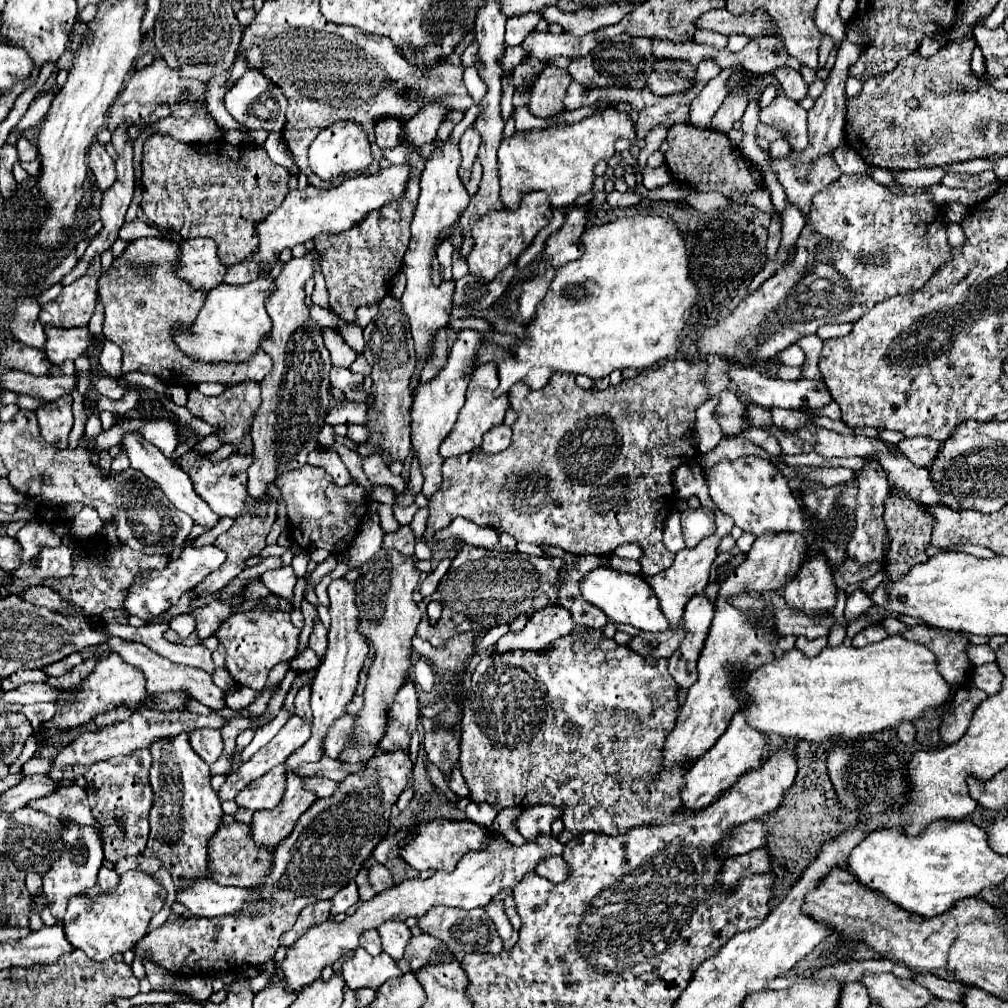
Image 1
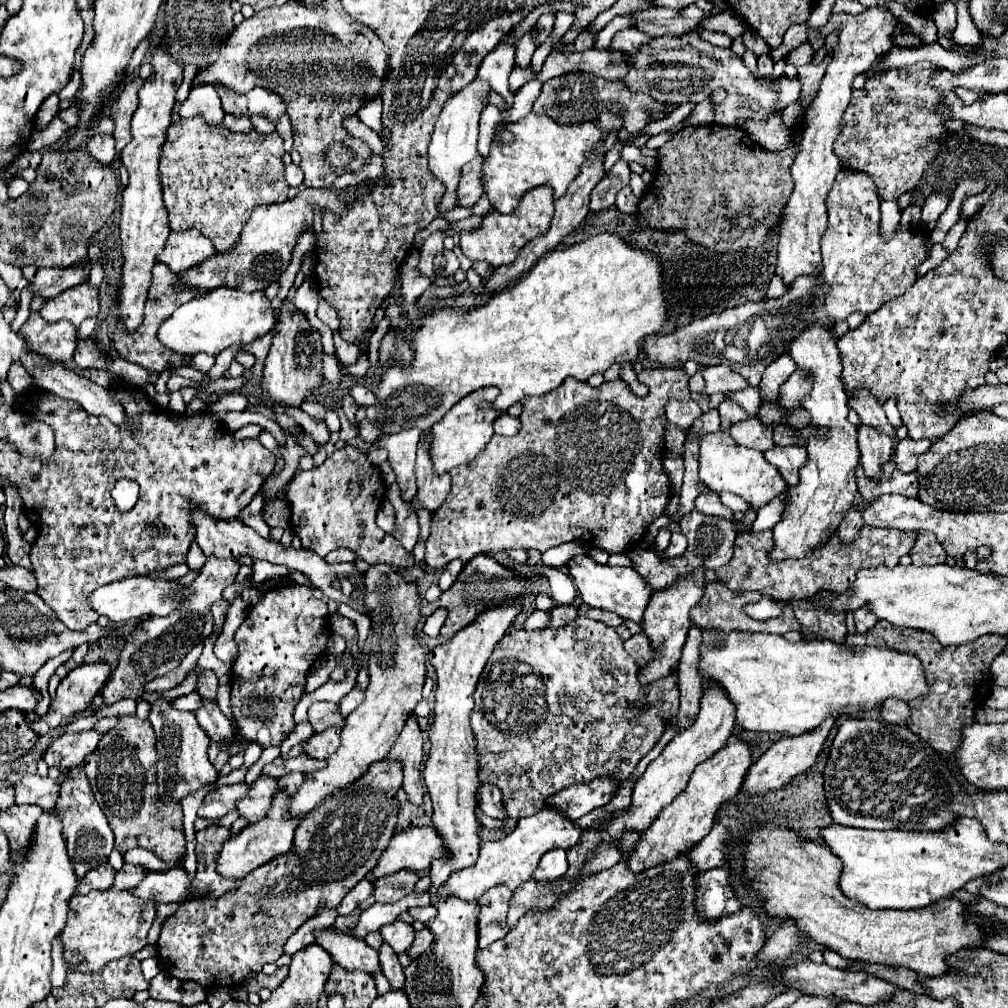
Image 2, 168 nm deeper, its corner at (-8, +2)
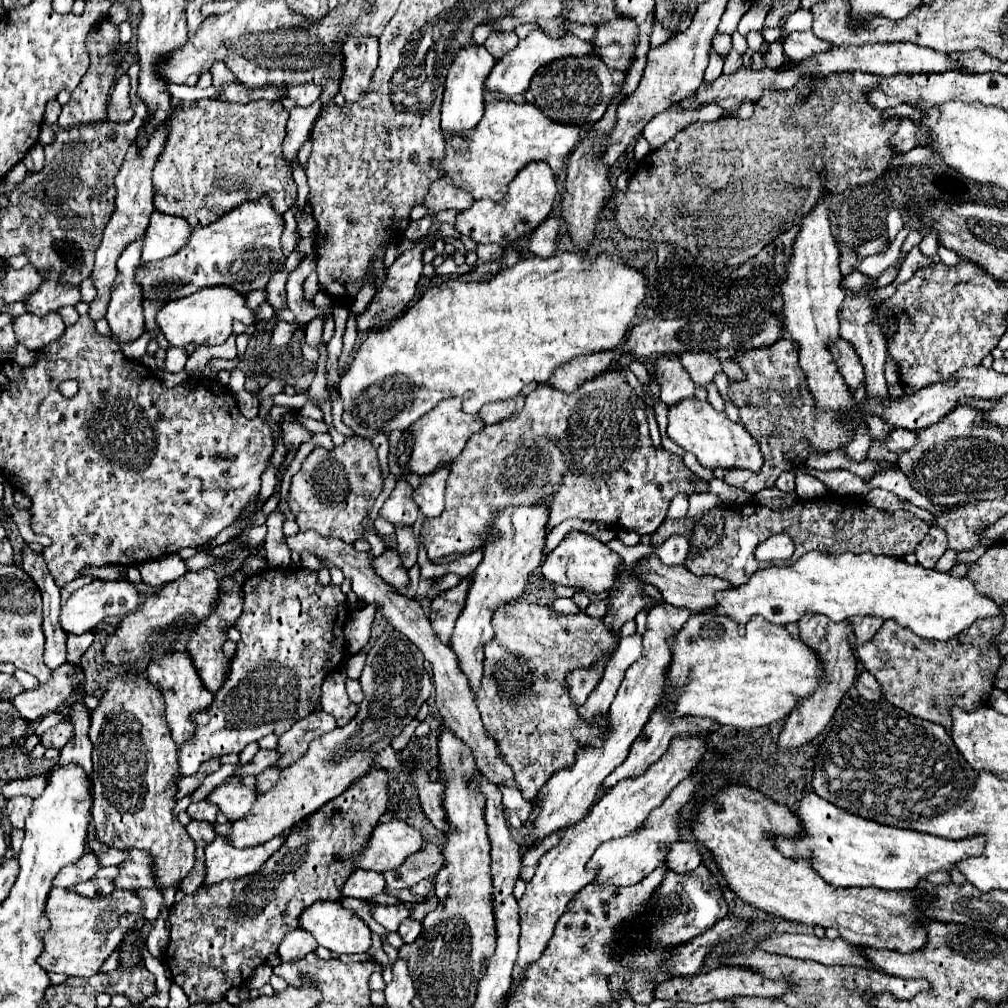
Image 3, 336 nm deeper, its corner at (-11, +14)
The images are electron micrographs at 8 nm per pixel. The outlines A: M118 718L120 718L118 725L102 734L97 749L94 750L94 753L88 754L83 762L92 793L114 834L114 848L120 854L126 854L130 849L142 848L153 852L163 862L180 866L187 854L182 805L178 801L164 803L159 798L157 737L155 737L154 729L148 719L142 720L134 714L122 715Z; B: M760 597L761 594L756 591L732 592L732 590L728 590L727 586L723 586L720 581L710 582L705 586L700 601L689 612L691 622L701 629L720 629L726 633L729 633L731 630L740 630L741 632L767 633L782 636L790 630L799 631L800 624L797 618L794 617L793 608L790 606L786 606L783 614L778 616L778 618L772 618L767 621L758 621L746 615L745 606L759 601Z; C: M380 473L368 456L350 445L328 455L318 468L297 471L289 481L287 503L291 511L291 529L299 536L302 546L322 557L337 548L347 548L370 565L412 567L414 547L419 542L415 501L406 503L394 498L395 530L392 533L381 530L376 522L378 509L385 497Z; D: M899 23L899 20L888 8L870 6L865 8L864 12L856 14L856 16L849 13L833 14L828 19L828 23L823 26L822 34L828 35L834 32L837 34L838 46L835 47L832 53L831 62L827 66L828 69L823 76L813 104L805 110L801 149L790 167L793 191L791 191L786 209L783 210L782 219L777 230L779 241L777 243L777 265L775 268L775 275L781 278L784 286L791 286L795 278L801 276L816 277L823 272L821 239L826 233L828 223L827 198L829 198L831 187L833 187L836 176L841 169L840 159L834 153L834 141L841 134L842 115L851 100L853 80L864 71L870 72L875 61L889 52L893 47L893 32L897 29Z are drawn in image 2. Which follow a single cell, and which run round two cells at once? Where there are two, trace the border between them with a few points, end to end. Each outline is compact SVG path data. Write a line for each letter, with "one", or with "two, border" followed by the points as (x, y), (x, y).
A: one
B: one
C: two, border (391, 533), (403, 547), (412, 553)
D: one

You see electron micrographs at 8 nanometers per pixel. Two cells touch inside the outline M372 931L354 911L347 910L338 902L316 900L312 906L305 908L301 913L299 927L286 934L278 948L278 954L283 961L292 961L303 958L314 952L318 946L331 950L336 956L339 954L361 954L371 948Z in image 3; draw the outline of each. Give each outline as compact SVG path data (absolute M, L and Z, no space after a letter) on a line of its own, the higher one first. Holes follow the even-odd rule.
M316 900L312 906L301 913L299 927L313 934L318 946L331 950L336 956L339 954L361 954L371 948L372 931L354 911L347 910L338 902Z
M297 927L283 937L278 954L283 961L289 962L303 958L308 953L314 952L316 948L318 948L318 943L313 934Z

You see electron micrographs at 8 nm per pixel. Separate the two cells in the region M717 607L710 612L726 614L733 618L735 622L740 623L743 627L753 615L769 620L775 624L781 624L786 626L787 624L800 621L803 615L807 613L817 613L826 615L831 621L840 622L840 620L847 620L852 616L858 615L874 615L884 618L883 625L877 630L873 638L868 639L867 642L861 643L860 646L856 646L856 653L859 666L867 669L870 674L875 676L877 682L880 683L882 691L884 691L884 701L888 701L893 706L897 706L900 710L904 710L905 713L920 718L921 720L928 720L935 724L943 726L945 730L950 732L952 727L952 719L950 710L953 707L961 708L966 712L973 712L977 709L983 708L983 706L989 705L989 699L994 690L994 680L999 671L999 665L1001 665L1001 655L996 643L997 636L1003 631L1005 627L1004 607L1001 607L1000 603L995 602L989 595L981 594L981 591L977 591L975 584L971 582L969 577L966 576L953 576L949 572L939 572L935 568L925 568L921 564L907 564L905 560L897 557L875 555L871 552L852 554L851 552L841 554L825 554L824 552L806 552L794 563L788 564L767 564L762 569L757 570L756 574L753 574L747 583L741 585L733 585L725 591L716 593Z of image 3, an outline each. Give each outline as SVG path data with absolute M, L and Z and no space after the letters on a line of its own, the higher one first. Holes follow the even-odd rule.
M806 552L794 563L767 564L747 583L716 593L717 607L710 612L726 614L743 627L753 615L786 626L807 613L826 615L840 622L852 616L874 615L893 619L917 637L948 641L964 633L974 622L1004 615L1004 607L977 591L966 576L953 576L921 564L907 564L897 557L871 552L825 554Z
M1004 615L977 621L964 633L948 641L932 641L917 637L896 620L883 621L873 638L856 646L859 666L875 676L884 691L884 701L905 713L943 726L950 732L950 710L961 708L973 712L989 705L994 680L1001 665L997 636L1005 627Z

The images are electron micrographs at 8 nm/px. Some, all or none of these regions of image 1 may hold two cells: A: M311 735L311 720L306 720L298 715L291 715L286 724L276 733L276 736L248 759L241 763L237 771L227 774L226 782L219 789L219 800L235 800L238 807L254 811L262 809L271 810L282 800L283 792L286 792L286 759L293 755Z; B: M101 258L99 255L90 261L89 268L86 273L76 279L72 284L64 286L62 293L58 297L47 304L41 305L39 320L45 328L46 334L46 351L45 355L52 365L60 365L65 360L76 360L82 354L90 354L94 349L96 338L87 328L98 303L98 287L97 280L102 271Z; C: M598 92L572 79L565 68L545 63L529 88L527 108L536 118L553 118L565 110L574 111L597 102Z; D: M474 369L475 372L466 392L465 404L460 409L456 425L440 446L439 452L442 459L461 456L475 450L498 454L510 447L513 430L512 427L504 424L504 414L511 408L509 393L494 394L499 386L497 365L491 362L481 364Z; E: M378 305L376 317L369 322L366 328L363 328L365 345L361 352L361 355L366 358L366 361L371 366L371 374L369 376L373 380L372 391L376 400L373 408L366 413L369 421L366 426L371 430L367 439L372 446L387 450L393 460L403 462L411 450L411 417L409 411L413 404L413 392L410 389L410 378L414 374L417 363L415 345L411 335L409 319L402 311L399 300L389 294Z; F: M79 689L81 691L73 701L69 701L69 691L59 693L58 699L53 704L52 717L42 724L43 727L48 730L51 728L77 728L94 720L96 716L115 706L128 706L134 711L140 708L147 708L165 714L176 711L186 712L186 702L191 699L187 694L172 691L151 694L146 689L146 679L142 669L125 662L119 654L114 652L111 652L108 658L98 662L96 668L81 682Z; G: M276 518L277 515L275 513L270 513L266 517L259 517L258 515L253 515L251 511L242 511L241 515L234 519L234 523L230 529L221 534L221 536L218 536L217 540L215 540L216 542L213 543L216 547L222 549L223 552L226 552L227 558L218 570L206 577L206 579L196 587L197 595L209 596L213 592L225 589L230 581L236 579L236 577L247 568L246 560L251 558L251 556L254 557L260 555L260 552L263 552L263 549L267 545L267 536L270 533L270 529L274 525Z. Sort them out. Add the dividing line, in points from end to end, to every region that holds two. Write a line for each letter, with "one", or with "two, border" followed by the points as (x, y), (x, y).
A: two, border (284, 764), (281, 763), (272, 767), (264, 775), (254, 779), (233, 799)
B: two, border (44, 325), (65, 328), (86, 326)
C: two, border (573, 81), (566, 90), (566, 97), (564, 99), (565, 109)
D: two, border (503, 423), (495, 425), (482, 437), (480, 449)
E: one
F: one
G: one

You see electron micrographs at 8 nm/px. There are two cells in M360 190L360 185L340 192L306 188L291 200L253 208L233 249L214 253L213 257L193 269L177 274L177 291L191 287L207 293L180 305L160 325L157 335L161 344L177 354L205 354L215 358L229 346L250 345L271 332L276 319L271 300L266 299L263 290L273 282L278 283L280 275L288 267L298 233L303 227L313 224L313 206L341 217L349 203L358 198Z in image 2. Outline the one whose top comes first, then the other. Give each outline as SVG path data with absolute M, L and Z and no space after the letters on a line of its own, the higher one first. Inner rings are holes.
M360 185L348 187L340 192L324 188L306 188L291 200L256 206L242 227L239 240L233 249L214 253L213 257L200 262L193 269L178 273L177 291L182 291L183 287L212 291L224 285L249 293L263 291L273 282L278 283L280 275L289 265L298 233L303 227L313 224L313 206L317 205L321 211L341 217L346 213L349 203L358 198L360 190Z
M222 286L212 291L207 291L201 298L193 298L174 311L158 329L158 338L161 344L177 354L199 355L205 354L219 356L223 350L233 345L250 345L254 340L261 338L264 334L271 332L276 322L271 300L267 300L264 291L242 292L234 288Z

